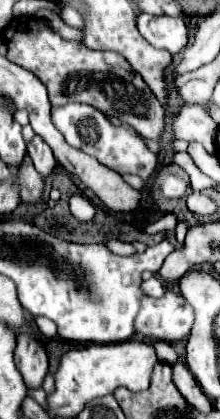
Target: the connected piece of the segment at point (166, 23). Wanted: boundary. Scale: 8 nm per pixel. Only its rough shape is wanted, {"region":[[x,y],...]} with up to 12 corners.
{"region":[[139,17],[153,47],[173,55],[187,45],[181,17]]}

